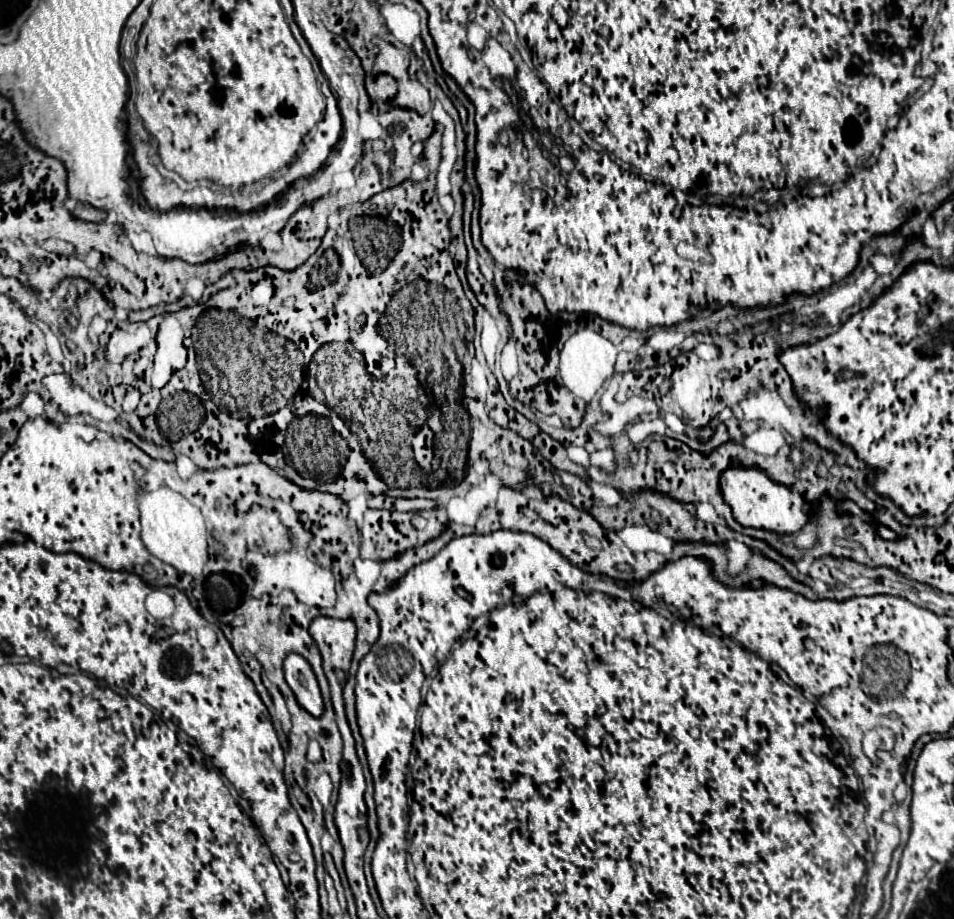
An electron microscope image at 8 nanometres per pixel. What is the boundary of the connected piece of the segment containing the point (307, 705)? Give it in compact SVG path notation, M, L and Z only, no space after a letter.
M287 654L285 658L285 680L293 690L301 708L311 716L319 718L323 714L323 700L317 686L317 678L311 670L311 664L301 654Z

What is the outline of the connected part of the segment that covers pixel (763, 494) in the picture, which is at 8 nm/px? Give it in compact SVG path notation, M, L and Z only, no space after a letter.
M735 468L725 470L721 474L721 490L723 498L727 498L727 504L733 508L735 520L743 526L765 528L779 534L791 534L799 532L807 524L813 512L813 504L803 502L803 498L787 490L787 486L771 482L767 474L763 474L763 470L735 470Z

